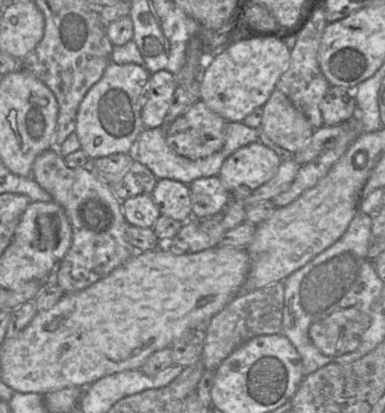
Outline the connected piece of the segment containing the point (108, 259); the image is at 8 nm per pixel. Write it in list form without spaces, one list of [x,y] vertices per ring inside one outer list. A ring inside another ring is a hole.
[[[52,147],[35,158],[31,176],[52,196],[52,200],[63,207],[71,224],[72,242],[70,248],[53,273],[53,282],[57,283],[64,293],[74,293],[89,287],[108,276],[136,253],[126,238],[128,222],[122,212],[122,201],[115,196],[111,186],[97,177],[89,167],[68,167],[58,149]]]

